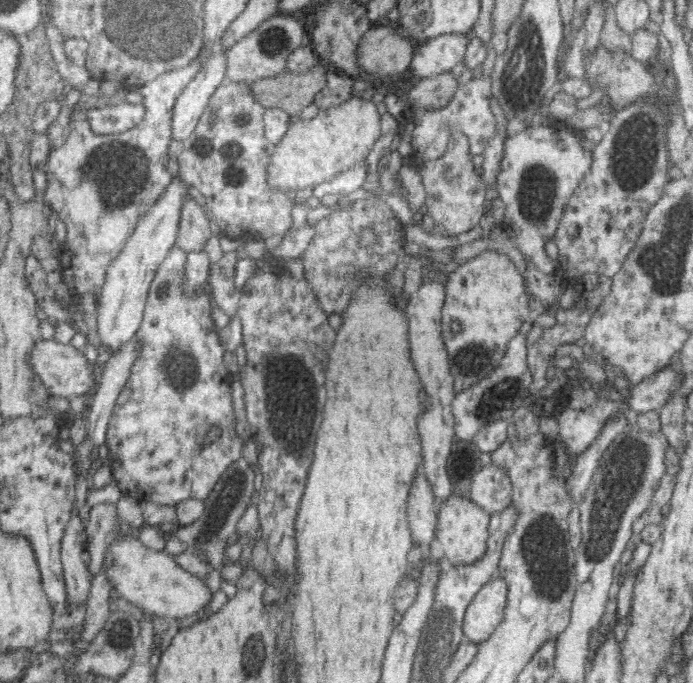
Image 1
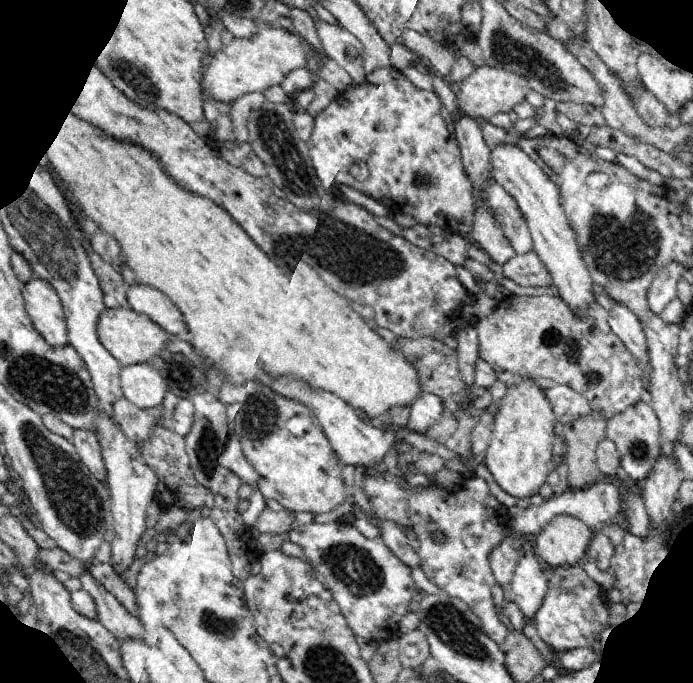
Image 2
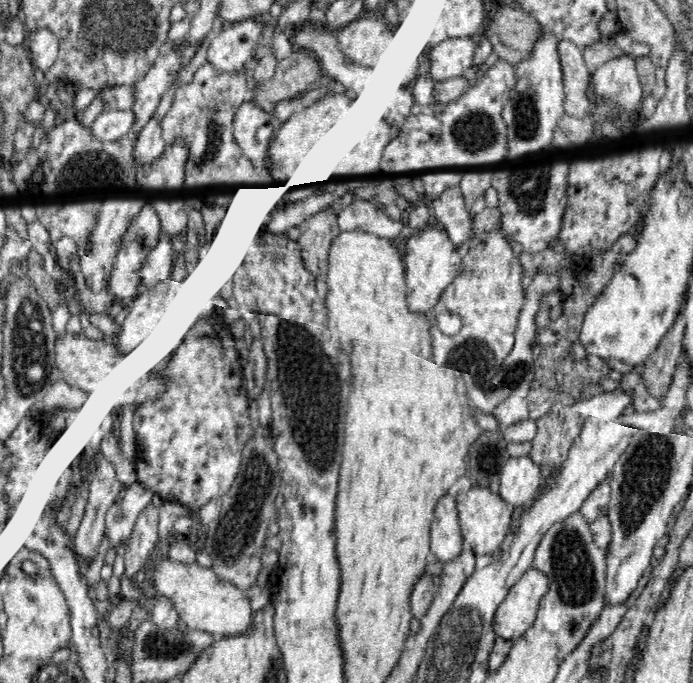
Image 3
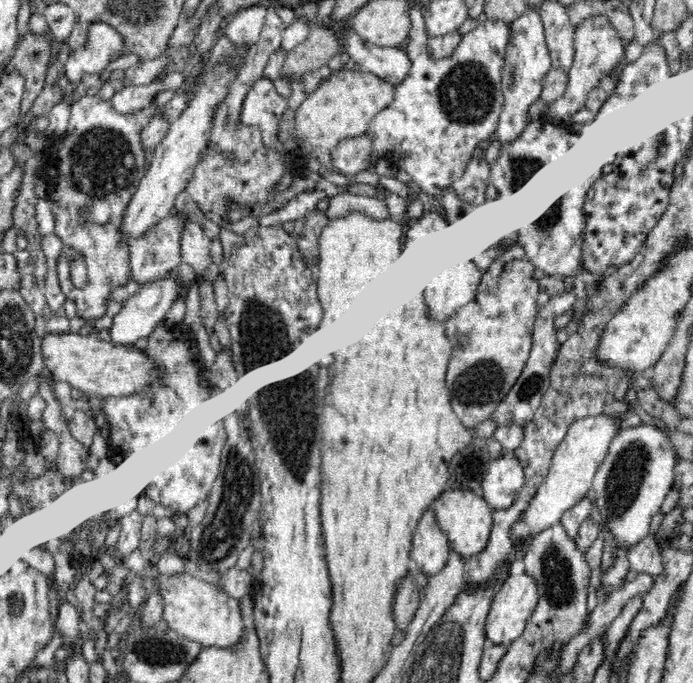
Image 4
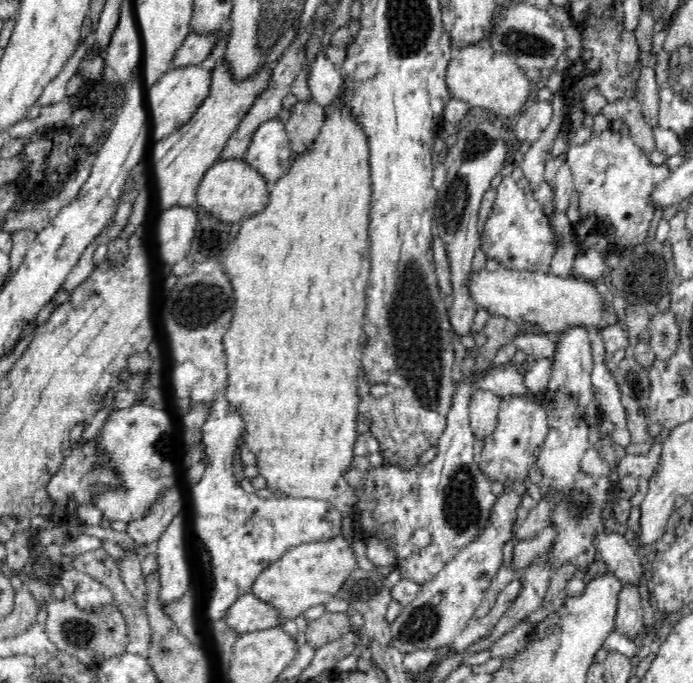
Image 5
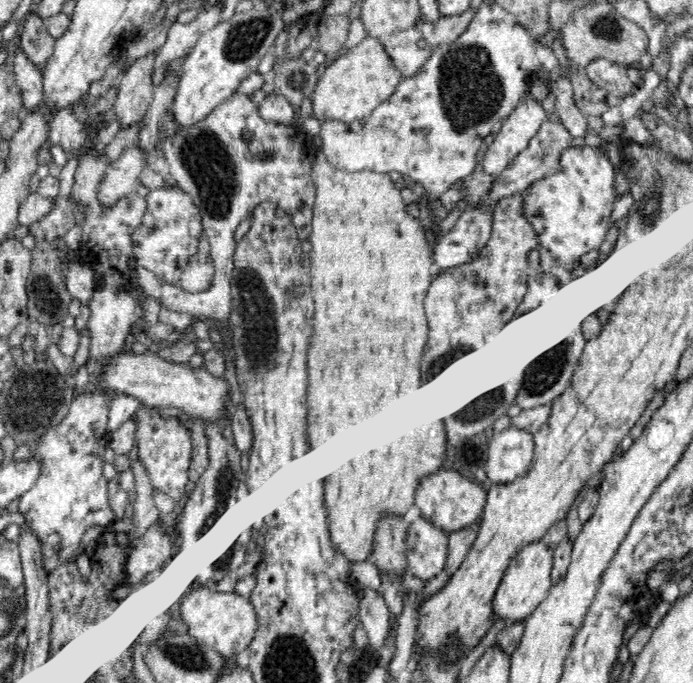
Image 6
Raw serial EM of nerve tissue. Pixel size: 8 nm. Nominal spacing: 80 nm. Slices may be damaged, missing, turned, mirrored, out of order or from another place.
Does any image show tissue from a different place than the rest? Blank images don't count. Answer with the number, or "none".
none

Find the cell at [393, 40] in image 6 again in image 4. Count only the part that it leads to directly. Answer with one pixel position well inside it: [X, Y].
[392, 65]

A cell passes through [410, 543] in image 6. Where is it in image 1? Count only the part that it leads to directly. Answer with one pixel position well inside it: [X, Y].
[422, 507]

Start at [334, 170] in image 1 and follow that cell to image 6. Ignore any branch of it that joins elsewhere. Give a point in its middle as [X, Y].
[352, 88]

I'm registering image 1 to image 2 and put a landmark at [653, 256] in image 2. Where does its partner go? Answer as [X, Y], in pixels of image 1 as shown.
[107, 144]

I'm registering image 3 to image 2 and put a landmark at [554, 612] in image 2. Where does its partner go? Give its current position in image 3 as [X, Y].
[451, 29]

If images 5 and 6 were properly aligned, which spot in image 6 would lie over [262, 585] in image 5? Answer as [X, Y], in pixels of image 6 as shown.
[388, 82]

